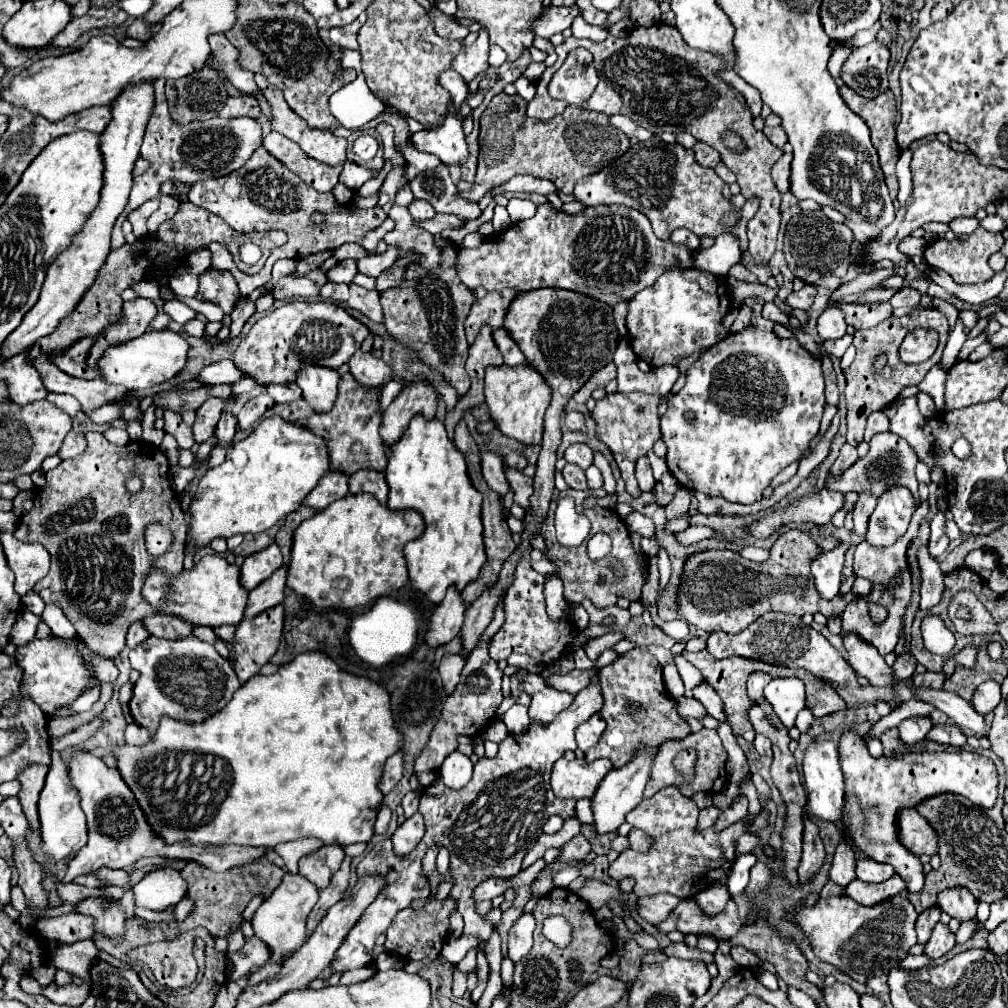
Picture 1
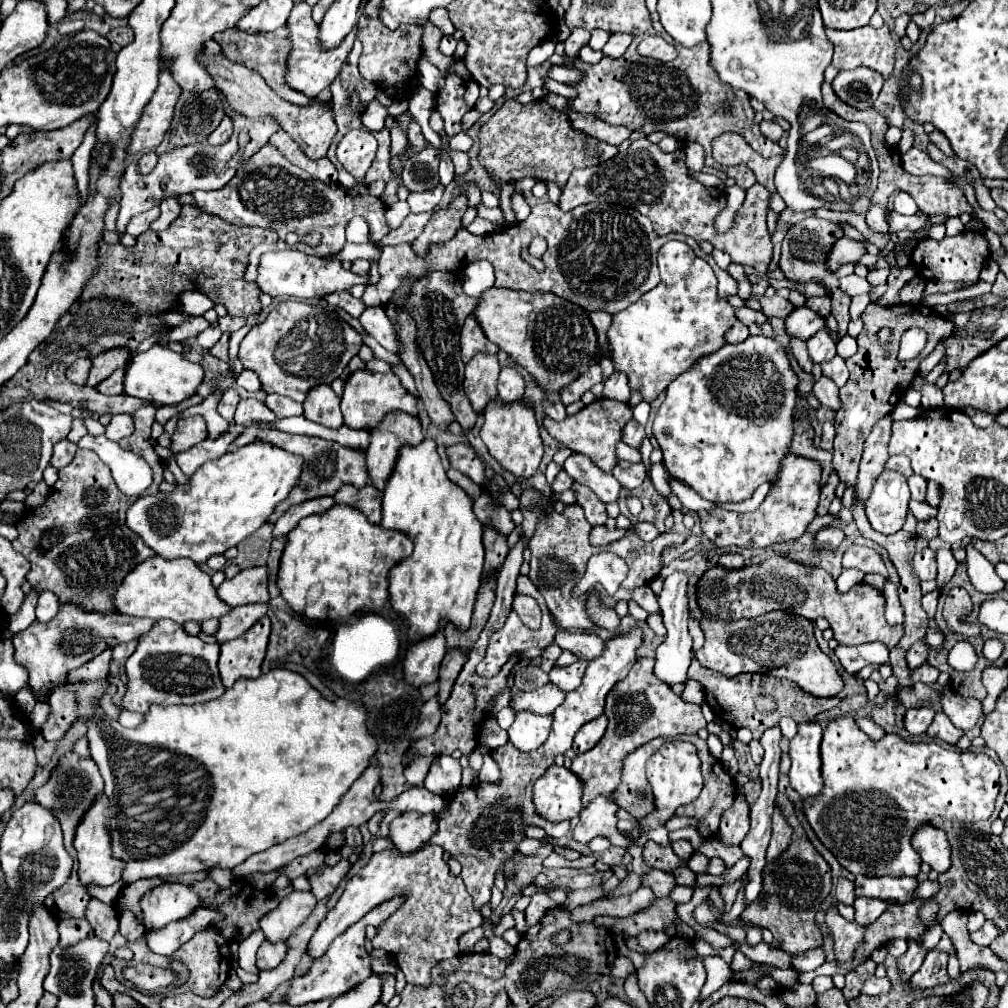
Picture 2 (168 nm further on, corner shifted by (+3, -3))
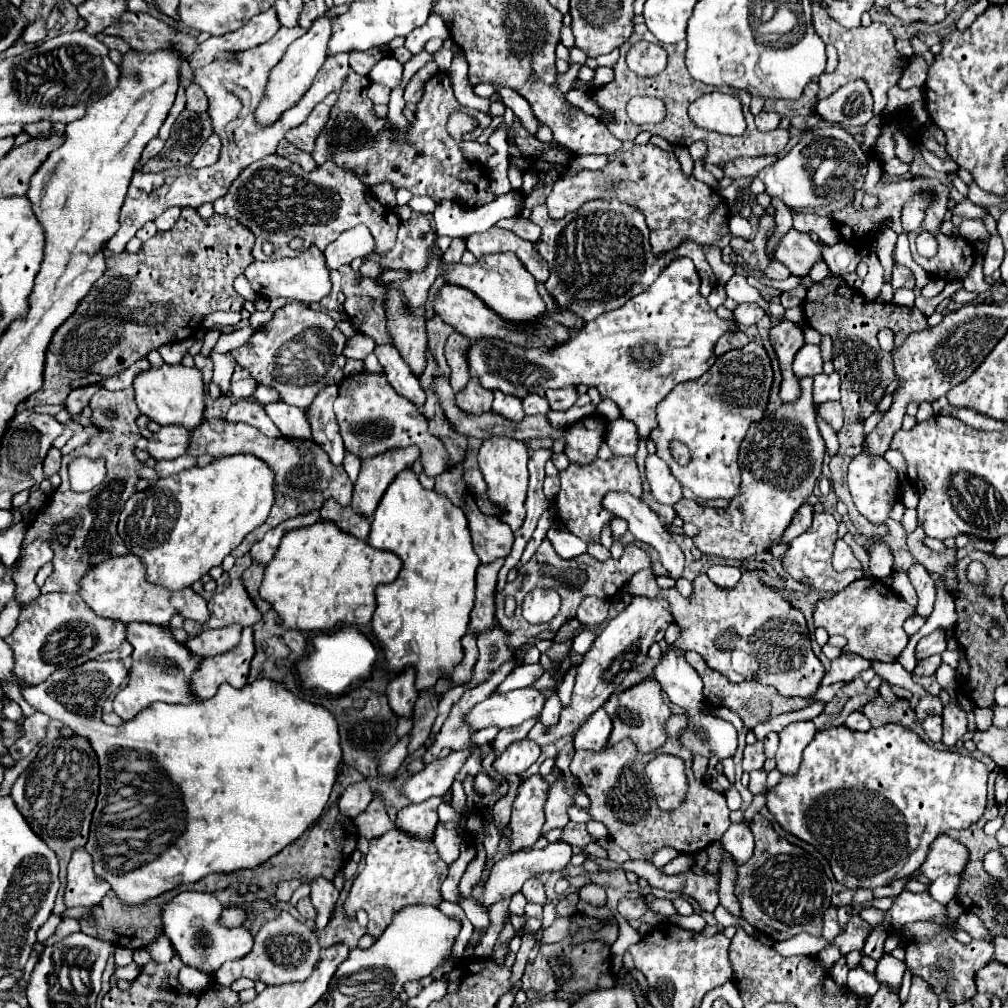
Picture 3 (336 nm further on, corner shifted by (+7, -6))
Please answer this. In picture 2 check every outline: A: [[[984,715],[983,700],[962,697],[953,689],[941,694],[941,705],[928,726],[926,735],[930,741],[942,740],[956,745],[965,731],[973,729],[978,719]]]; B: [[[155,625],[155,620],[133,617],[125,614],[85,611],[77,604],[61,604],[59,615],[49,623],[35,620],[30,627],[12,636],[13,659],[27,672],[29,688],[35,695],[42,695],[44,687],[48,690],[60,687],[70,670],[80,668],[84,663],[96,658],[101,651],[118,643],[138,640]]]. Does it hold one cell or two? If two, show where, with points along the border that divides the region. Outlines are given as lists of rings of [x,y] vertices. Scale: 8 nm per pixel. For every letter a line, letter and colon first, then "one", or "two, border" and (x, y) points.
A: two, border (938, 710), (942, 711), (956, 727), (964, 732)
B: one

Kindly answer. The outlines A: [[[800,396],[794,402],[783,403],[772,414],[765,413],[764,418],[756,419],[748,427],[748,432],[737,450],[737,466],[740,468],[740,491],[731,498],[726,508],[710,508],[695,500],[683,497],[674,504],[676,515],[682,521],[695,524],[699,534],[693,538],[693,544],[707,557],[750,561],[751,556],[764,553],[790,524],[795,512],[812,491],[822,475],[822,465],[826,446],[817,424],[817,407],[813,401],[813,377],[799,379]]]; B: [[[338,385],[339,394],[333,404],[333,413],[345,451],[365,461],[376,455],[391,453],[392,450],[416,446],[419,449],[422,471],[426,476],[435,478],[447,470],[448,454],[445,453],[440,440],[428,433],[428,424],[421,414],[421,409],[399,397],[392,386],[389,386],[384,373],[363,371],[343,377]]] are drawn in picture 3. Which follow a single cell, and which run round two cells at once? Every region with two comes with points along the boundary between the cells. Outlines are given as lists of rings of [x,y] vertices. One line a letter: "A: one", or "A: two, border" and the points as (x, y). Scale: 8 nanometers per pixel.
A: one
B: one

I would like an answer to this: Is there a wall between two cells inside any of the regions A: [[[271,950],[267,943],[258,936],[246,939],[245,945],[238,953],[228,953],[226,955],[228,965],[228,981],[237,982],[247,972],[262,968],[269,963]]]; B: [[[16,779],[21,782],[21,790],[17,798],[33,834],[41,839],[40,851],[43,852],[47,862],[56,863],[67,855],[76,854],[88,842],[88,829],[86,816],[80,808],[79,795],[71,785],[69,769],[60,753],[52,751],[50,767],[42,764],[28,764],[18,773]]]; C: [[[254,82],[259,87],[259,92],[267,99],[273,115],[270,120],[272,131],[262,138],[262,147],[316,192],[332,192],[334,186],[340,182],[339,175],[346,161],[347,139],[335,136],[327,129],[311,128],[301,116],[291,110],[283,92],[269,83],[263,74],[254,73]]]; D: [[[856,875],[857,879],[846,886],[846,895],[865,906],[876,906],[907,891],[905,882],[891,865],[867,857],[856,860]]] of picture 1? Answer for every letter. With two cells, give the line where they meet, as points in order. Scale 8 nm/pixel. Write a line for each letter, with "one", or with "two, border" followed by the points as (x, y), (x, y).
A: one
B: two, border (49, 768), (36, 802), (39, 824), (38, 837)
C: two, border (272, 131), (282, 133), (309, 156), (319, 161), (342, 165)
D: two, border (895, 875), (878, 883), (868, 883), (857, 879)

